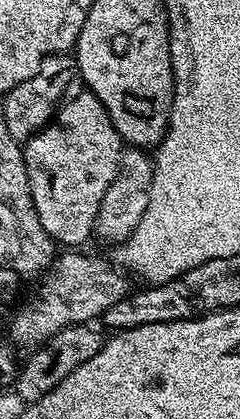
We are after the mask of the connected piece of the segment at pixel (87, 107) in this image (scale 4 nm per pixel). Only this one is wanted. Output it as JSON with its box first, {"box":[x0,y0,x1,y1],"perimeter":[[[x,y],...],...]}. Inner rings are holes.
{"box":[24,89,124,249],"perimeter":[[[89,89],[81,90],[75,90],[74,99],[67,98],[55,110],[53,120],[24,143],[26,172],[40,225],[55,244],[70,249],[94,235],[100,201],[104,201],[104,193],[116,177],[124,150],[124,141],[116,133],[108,109]]]}

